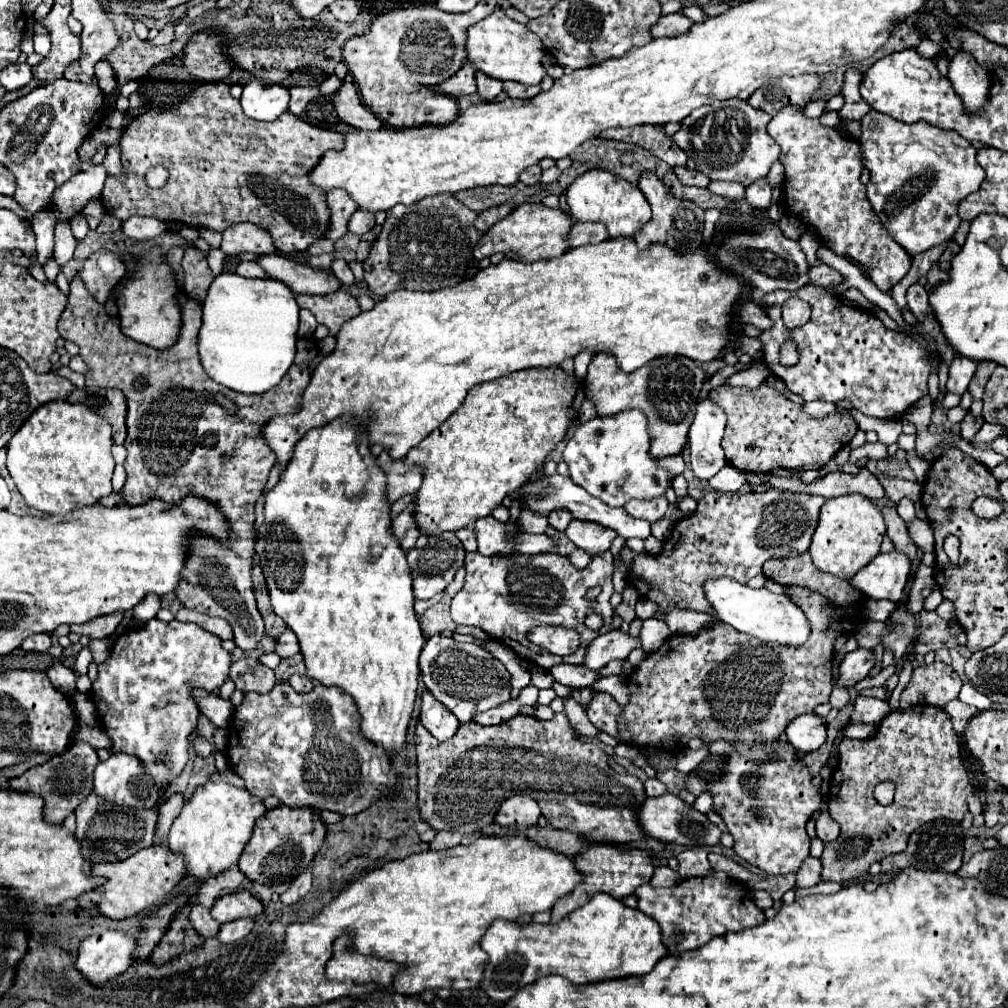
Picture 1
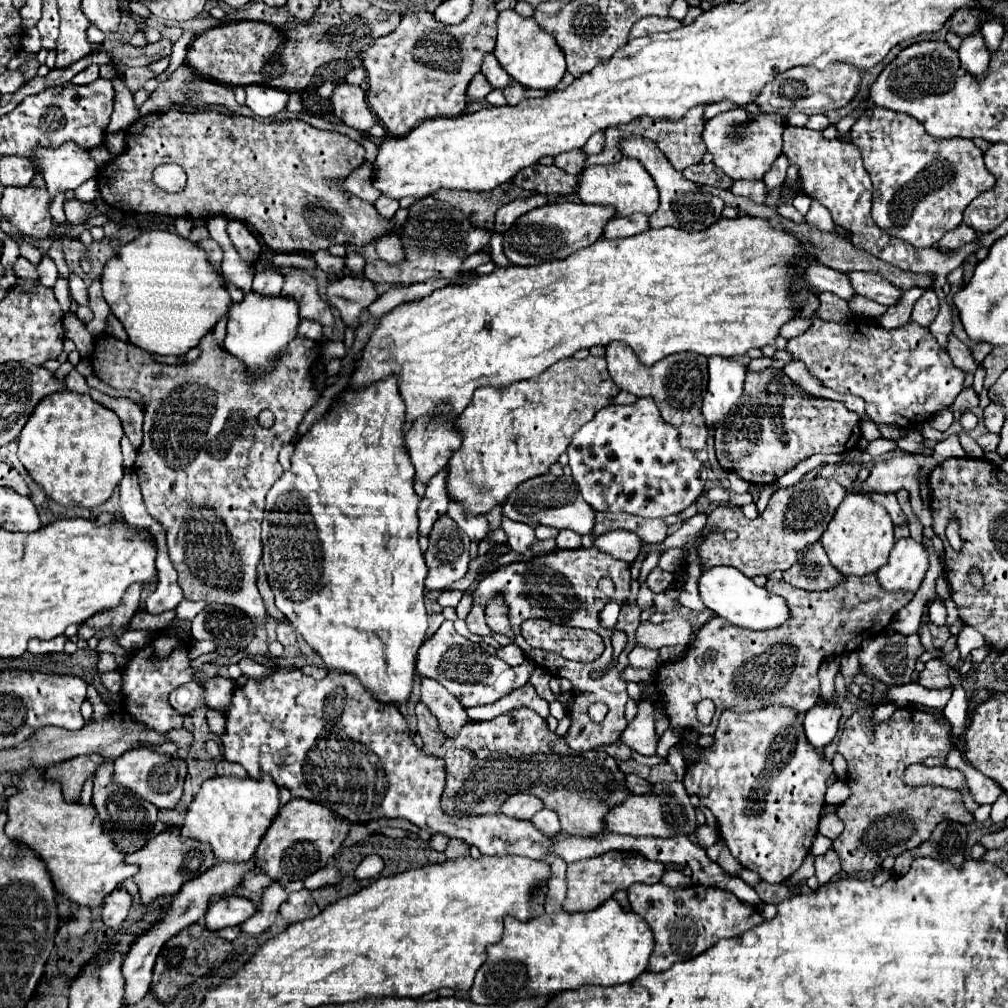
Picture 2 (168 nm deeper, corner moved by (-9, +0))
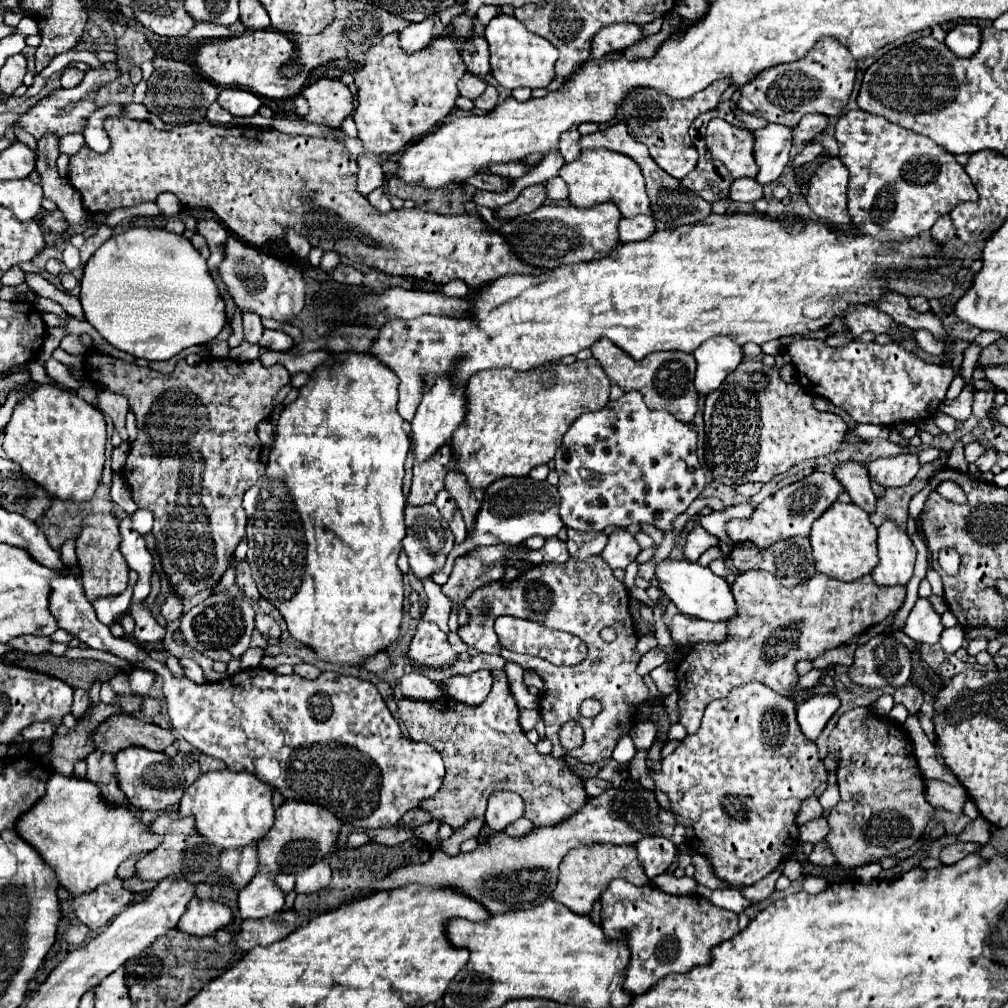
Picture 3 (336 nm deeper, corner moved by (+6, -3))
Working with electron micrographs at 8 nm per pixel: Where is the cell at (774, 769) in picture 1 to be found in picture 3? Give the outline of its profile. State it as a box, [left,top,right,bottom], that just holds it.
[652,682,828,890]

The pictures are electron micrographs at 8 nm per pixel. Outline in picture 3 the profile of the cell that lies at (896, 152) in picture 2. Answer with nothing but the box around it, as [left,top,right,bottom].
[834,110,978,238]

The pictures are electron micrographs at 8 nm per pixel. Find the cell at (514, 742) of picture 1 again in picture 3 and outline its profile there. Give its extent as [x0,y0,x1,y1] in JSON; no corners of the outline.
[398,670,588,830]

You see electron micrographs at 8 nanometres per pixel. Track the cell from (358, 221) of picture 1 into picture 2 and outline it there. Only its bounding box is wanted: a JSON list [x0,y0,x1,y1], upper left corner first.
[375,197,399,221]

